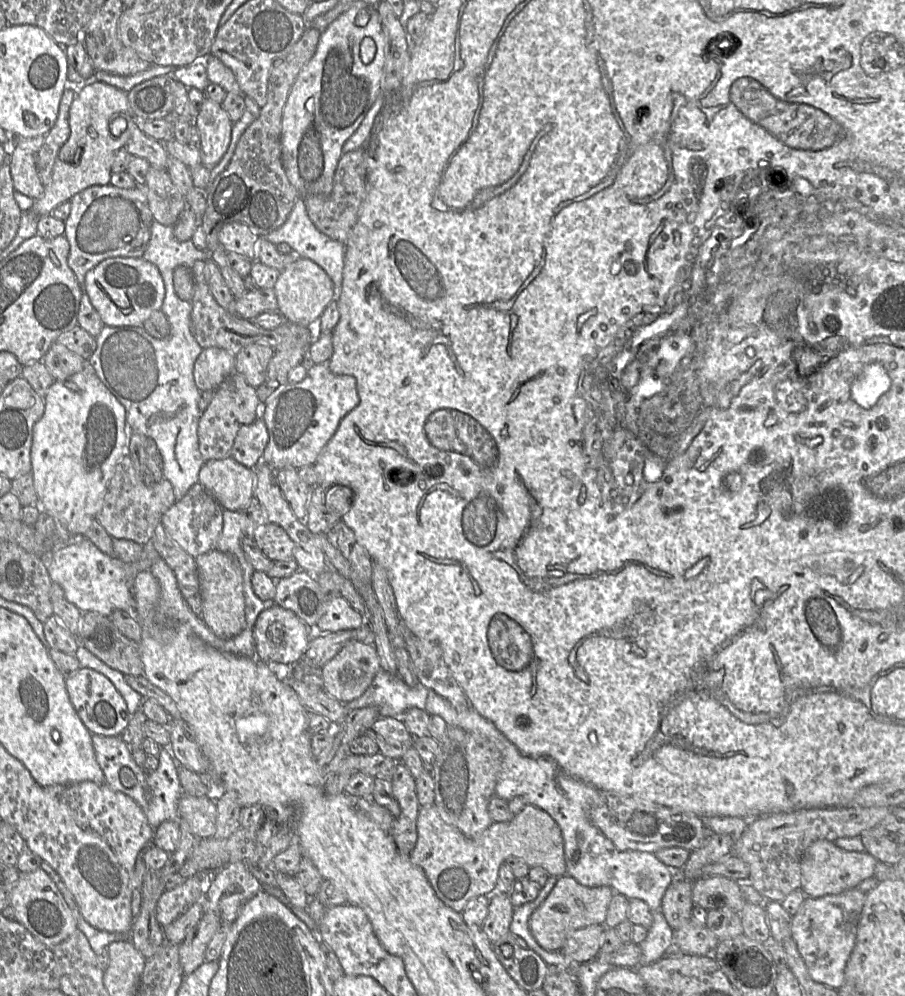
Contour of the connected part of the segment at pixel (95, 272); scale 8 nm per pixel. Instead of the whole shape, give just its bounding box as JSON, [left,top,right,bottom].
[85,258,165,327]

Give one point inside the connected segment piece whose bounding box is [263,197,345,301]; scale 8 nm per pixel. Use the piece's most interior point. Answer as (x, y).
(306, 241)

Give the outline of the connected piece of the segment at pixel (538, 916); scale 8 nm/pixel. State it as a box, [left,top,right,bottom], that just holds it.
[529,876,614,951]

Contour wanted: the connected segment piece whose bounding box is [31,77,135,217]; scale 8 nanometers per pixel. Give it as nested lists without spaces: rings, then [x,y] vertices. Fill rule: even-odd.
[[[95,77],[92,80],[87,80],[87,84],[84,87],[77,88],[77,95],[76,95],[74,101],[71,104],[70,113],[69,113],[70,136],[68,138],[68,140],[64,143],[64,145],[61,147],[59,153],[58,153],[58,156],[56,158],[56,161],[55,161],[55,164],[54,164],[54,167],[53,167],[53,170],[52,170],[52,182],[51,182],[51,184],[48,185],[48,186],[45,186],[44,195],[40,199],[35,200],[35,202],[34,202],[34,204],[31,208],[31,210],[36,215],[38,215],[39,217],[49,216],[49,215],[52,214],[53,210],[57,206],[59,206],[60,204],[62,204],[66,201],[70,201],[74,195],[85,190],[86,188],[89,188],[89,187],[94,186],[94,185],[108,185],[108,184],[110,184],[110,179],[111,179],[111,174],[112,174],[111,167],[112,167],[112,164],[114,162],[115,156],[120,149],[125,147],[125,145],[128,143],[129,139],[131,138],[131,131],[128,128],[128,119],[127,118],[126,118],[127,129],[123,133],[121,133],[119,136],[113,136],[110,133],[110,128],[109,128],[110,118],[115,114],[119,114],[120,116],[123,116],[123,117],[130,116],[132,118],[135,118],[133,116],[132,112],[131,112],[127,92],[120,90],[115,86],[109,85],[109,84],[101,82],[101,81],[98,81],[98,80],[95,79]]]

